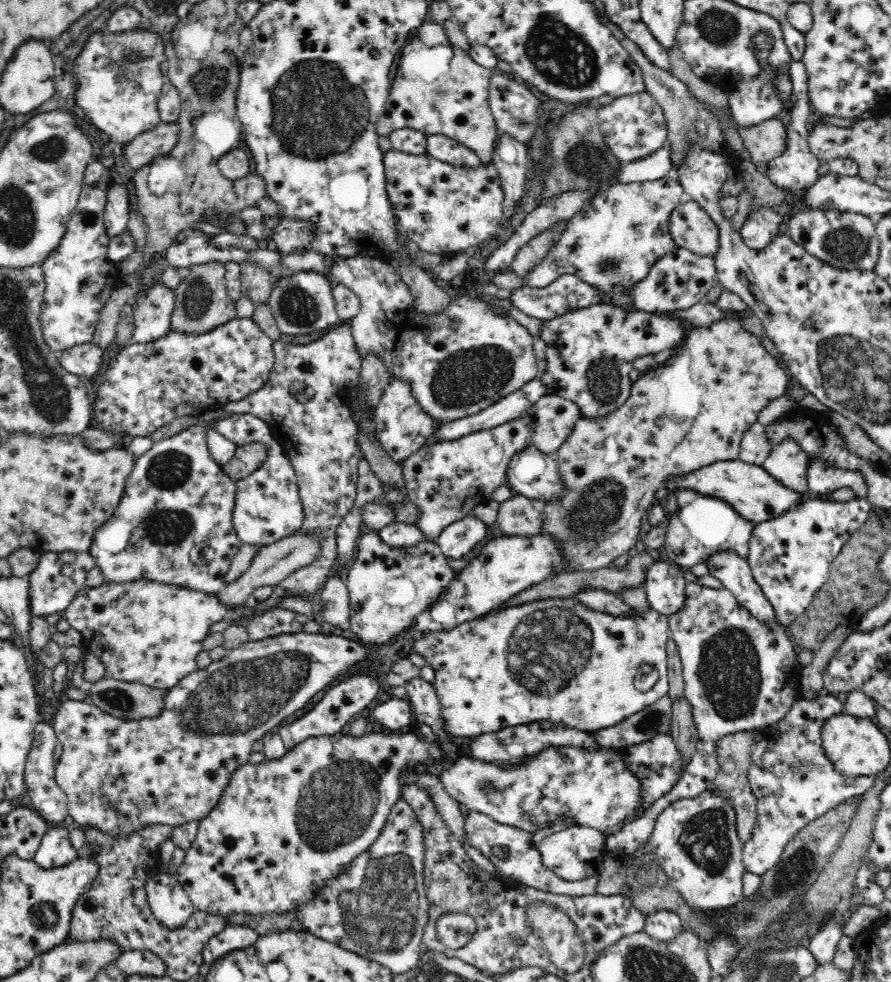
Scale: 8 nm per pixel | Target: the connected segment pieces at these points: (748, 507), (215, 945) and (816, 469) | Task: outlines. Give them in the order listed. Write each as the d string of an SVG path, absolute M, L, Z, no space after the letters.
M739 458L716 461L686 476L672 477L667 480L665 486L674 491L678 488L693 488L700 494L725 500L740 516L756 524L782 516L803 501L802 494L778 482L762 465L746 464Z
M226 925L220 934L212 936L206 942L202 950L202 960L211 965L216 959L224 957L229 952L252 946L258 937L258 933L252 928L242 925Z
M809 456L806 484L808 490L820 493L825 498L842 486L850 487L860 499L867 498L868 494L868 483L864 480L863 472L840 468L819 456Z

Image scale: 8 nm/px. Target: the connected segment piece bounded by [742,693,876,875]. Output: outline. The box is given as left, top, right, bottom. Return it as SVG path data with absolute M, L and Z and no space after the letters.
M818 694L810 700L798 699L784 719L758 731L747 774L748 785L756 797L756 824L752 838L743 843L746 871L757 875L767 873L779 863L784 848L797 837L798 831L874 786L875 777L840 774L822 746L825 721L845 713L845 707L835 694Z

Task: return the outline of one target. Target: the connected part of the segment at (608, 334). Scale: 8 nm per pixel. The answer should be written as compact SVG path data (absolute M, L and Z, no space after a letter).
M600 303L588 305L586 308L568 312L542 322L539 337L546 342L548 367L538 381L546 387L546 394L564 397L574 402L580 409L580 416L588 419L603 419L608 413L614 412L623 405L630 396L631 385L628 375L632 372L634 361L638 357L655 356L663 350L680 346L687 337L685 322L675 314L647 313L644 311L628 312L622 307Z

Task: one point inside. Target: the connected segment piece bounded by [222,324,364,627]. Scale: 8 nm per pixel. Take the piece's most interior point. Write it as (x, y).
(305, 400)

